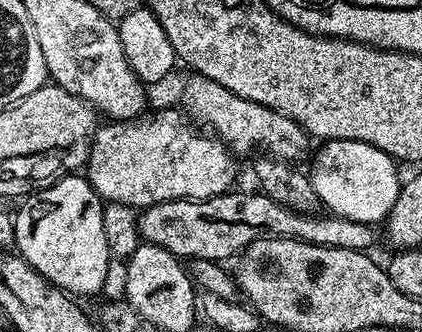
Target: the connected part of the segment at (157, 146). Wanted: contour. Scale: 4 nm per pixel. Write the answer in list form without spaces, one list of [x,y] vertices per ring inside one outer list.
[[[157,110],[153,118],[105,124],[109,126],[102,125],[93,135],[87,177],[102,199],[134,208],[188,198],[198,202],[226,193],[238,181],[238,159],[229,147],[216,136],[197,134],[198,127],[178,110]]]

